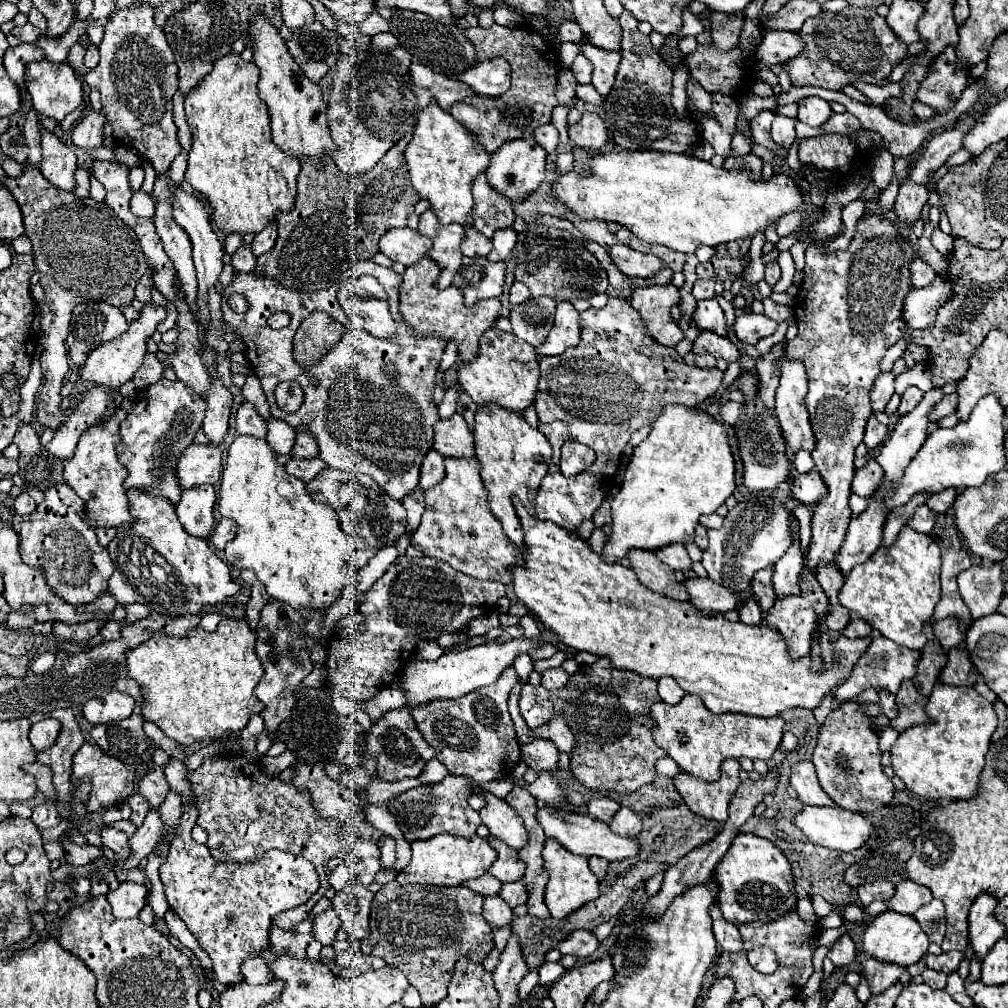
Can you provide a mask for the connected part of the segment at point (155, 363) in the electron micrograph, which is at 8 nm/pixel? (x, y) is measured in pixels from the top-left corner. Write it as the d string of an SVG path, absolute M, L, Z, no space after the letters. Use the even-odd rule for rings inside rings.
M146 354L142 366L138 369L133 377L136 390L142 391L148 385L154 385L156 381L162 379L164 366L153 354Z

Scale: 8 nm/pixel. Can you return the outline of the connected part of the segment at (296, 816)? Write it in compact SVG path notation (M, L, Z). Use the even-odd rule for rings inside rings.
M208 755L196 771L188 773L188 781L192 783L198 797L196 805L200 815L196 823L208 833L206 847L210 849L214 859L256 861L266 853L266 849L282 849L294 855L302 855L304 859L314 863L318 879L322 883L320 889L312 895L308 903L276 915L276 927L292 931L296 923L308 919L312 907L324 897L330 887L324 867L332 857L362 857L358 851L354 851L354 847L366 845L364 869L372 869L372 879L380 871L380 849L376 843L364 839L338 839L336 829L340 825L334 821L326 821L316 813L316 809L310 805L308 791L296 789L292 781L284 783L278 777L268 777L264 769L258 767L258 763L246 761L246 757L242 755Z

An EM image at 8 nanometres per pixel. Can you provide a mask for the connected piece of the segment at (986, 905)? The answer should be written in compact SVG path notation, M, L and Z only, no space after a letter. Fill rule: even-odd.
M982 893L974 905L970 907L968 915L968 945L974 951L976 959L984 959L992 945L1004 937L1004 925L994 917L994 909L998 899Z

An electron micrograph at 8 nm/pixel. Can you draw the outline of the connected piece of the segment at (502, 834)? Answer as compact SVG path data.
M474 791L476 795L486 795L486 805L480 809L482 823L490 829L490 837L504 841L506 845L520 851L528 843L528 831L524 829L522 817L500 797L494 797L492 793Z

